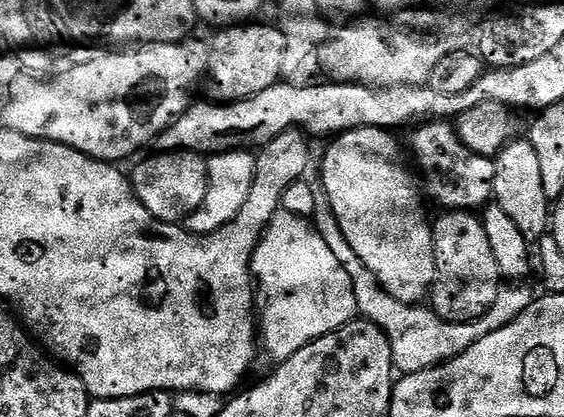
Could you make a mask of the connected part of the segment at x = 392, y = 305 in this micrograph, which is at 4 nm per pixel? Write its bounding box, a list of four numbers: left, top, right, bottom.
[314,195,501,373]

